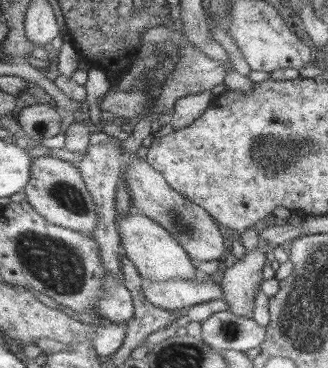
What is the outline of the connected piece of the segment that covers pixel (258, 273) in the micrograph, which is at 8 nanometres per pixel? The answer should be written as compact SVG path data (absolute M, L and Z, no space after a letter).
M257 247L247 251L242 259L237 260L224 271L222 278L223 298L228 309L237 316L251 317L257 302L257 294L262 290L263 266L269 256Z

